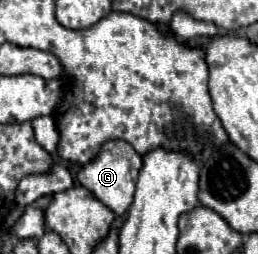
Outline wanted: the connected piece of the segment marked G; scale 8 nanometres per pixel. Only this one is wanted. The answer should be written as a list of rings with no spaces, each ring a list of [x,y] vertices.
[[[111,139],[101,145],[101,151],[95,159],[81,165],[77,171],[77,181],[89,189],[103,205],[107,205],[115,215],[125,215],[129,205],[133,203],[133,191],[137,183],[137,173],[141,169],[141,155],[125,141]]]

